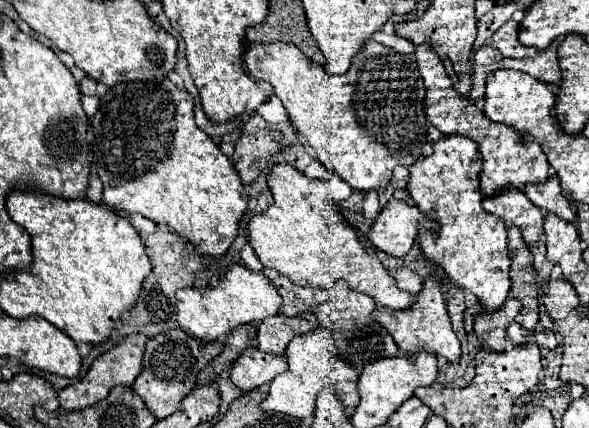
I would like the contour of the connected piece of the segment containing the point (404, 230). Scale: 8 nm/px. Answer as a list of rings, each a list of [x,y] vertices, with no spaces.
[[[393,198],[375,218],[369,240],[381,252],[399,258],[411,250],[417,232],[425,222],[427,216],[417,206],[409,206],[407,202]]]

